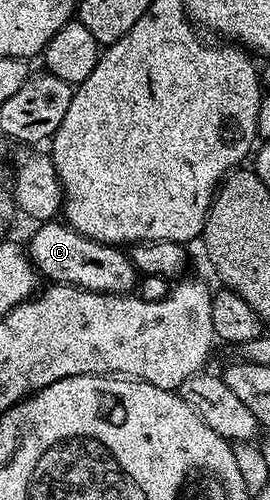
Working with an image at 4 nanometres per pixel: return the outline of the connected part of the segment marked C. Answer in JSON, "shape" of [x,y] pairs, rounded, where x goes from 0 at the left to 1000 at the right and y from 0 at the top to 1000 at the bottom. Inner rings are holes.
{"shape":[[[204,438],[144,448],[111,474],[104,512],[126,536],[174,564],[207,570],[274,570],[285,578],[322,578],[359,586],[444,586],[481,590],[500,584],[519,548],[481,522],[478,508],[433,490],[393,490],[381,482],[344,482],[281,464],[263,450]]]}

